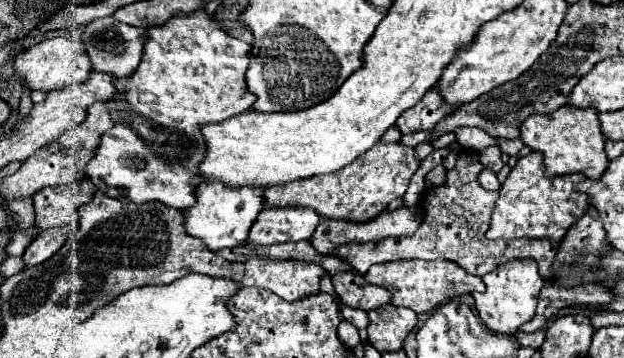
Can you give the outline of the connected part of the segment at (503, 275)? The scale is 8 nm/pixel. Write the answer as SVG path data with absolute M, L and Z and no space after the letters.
M534 259L508 261L506 265L494 269L494 273L486 273L482 281L486 285L486 291L484 293L474 291L472 297L476 301L476 311L482 317L482 323L490 331L514 335L524 323L528 323L534 317L538 295L544 285L544 279L538 275L538 265Z

